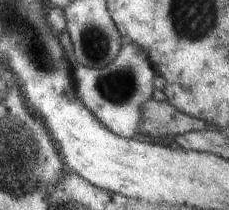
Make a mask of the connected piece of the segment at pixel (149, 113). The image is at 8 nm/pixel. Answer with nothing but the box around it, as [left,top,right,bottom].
[137,98,209,145]

